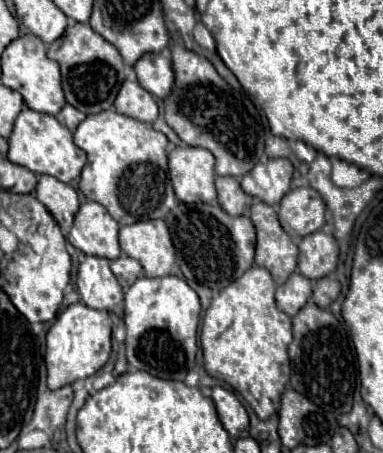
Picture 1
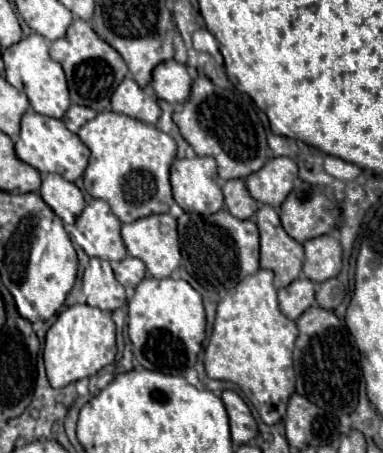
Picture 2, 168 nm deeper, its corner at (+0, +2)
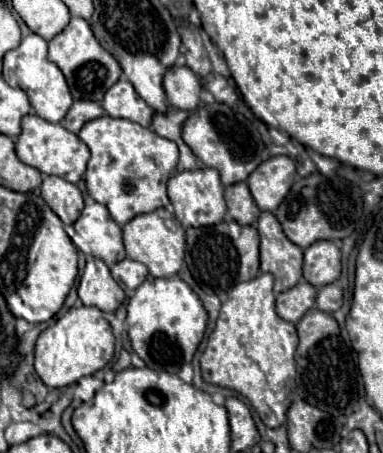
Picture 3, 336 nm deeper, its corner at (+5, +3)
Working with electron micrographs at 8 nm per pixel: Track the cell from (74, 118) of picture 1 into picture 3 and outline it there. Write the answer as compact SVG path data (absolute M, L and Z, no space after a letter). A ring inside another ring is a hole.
M79 100L79 102L73 102L73 106L69 108L69 112L67 112L67 116L63 118L61 124L69 132L77 134L85 122L95 120L95 118L99 118L103 114L105 114L105 110L97 102L93 102L93 100Z

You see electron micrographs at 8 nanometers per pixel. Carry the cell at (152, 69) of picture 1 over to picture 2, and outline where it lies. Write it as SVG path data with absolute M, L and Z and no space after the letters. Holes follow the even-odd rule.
M168 59L156 65L156 69L152 71L150 85L154 93L158 95L158 99L164 99L172 105L180 105L190 95L192 77L190 73L186 73L184 65L176 63L174 59Z

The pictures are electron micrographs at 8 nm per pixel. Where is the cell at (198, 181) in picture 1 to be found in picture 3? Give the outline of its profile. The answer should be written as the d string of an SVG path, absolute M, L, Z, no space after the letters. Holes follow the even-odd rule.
M197 168L197 170L185 170L185 172L175 172L169 178L167 184L167 192L169 192L169 200L175 208L175 218L185 226L193 226L193 228L201 228L201 226L213 226L223 222L227 206L223 200L223 184L219 178L219 172L215 172L213 168Z

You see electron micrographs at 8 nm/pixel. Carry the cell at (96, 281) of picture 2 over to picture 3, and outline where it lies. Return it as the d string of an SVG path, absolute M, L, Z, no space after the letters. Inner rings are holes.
M87 258L87 266L77 292L85 306L95 306L109 314L113 314L125 300L125 292L113 280L107 264L97 258Z

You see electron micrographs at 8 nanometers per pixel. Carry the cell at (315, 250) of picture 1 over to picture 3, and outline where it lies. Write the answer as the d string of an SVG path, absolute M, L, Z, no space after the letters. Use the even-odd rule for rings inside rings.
M321 240L305 250L303 276L315 288L335 282L341 274L341 250L331 240Z

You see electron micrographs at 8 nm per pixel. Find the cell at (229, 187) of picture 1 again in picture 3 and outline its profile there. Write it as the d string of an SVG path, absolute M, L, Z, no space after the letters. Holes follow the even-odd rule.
M245 182L231 184L225 188L225 202L227 202L227 212L229 216L239 222L241 226L255 224L259 218L259 206L255 204L249 188Z

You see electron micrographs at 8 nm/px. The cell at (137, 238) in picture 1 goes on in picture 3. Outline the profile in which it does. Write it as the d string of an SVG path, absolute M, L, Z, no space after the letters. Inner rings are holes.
M159 208L159 210L149 212L149 214L135 216L131 222L127 222L123 226L123 240L125 240L127 256L131 260L143 262L147 266L149 274L155 276L155 278L167 278L171 274L177 274L181 264L183 264L183 258L185 258L185 228L165 208Z

